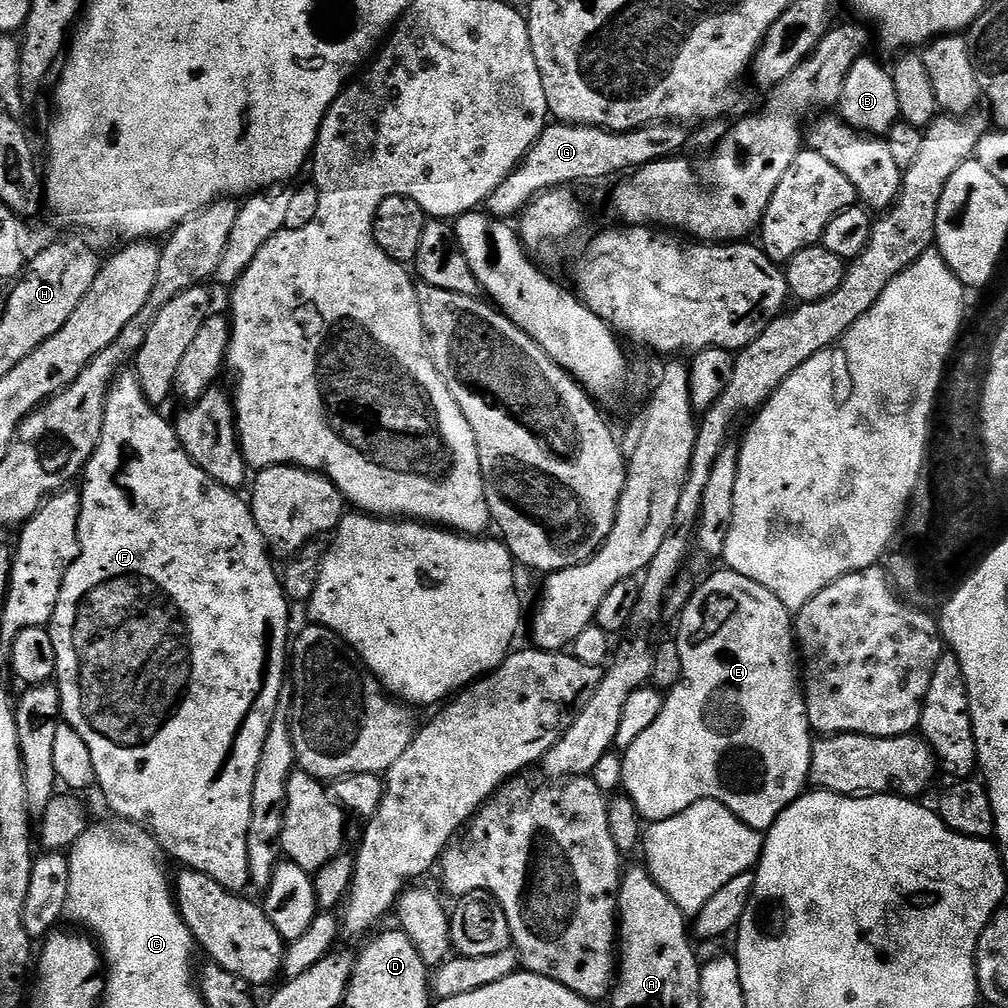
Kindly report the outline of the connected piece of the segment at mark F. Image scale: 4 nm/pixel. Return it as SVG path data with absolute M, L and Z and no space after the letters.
M124 370L117 375L112 382L112 389L108 391L106 398L106 410L104 411L104 421L102 422L102 438L98 438L98 446L94 454L89 458L88 463L82 473L82 480L85 480L84 488L79 489L80 494L80 517L78 518L78 538L80 539L80 553L70 566L66 578L62 582L62 594L58 594L58 606L52 615L50 631L54 638L54 654L58 654L56 663L56 674L54 683L60 690L60 714L63 723L70 725L74 731L78 732L82 741L86 742L86 747L90 750L91 761L94 764L94 774L96 775L95 783L100 786L100 792L104 795L104 800L120 815L121 821L135 824L152 833L156 838L157 844L165 853L168 852L174 859L185 869L201 872L214 882L218 882L230 892L237 894L245 891L249 887L248 879L248 851L246 850L246 838L250 834L250 806L252 805L252 795L254 794L254 774L258 770L258 762L262 758L262 746L266 742L266 734L270 730L273 718L278 715L276 708L280 704L280 691L286 688L286 669L290 664L290 632L288 636L288 608L290 601L284 595L284 585L282 583L281 573L275 568L273 557L268 550L267 542L262 538L262 530L258 530L258 522L254 522L251 503L247 499L240 497L239 491L222 486L206 474L186 454L186 450L180 444L180 439L176 437L176 430L171 419L167 420L163 416L163 411L158 410L157 405L152 404L142 390L138 382L135 371Z

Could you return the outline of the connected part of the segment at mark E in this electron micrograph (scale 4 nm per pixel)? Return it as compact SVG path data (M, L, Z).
M731 570L716 572L701 588L697 587L688 599L683 612L679 613L680 629L674 633L678 651L682 654L682 678L664 696L662 714L654 718L654 722L638 738L634 738L632 745L623 749L622 757L622 788L628 799L634 802L636 813L641 821L657 824L666 818L674 818L674 814L682 814L694 802L703 800L717 800L722 802L739 818L742 824L750 826L754 831L764 834L771 828L772 823L787 810L805 791L809 783L808 775L812 765L812 745L814 733L808 725L808 711L804 701L802 687L802 672L798 667L798 645L794 639L794 616L786 606L766 586L758 586L750 578Z

